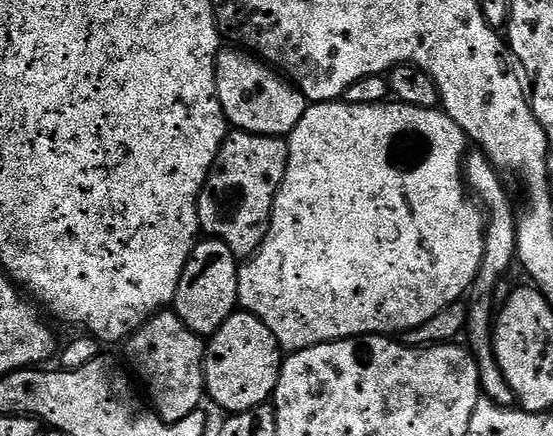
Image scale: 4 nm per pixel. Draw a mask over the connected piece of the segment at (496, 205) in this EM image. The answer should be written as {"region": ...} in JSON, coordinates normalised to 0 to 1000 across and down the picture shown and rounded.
{"region":[[[844,353],[839,365],[839,417],[854,440],[855,454],[875,477],[879,507],[879,544],[873,548],[872,606],[864,619],[864,633],[857,640],[857,654],[846,670],[843,700],[843,745],[839,752],[839,787],[852,819],[861,828],[861,846],[868,856],[868,883],[873,908],[906,933],[931,931],[933,908],[919,883],[911,856],[901,835],[901,821],[893,814],[893,736],[897,729],[897,702],[892,690],[892,665],[904,642],[917,628],[922,610],[931,610],[937,564],[933,562],[933,525],[937,498],[933,466],[922,459],[915,429],[908,422],[910,404],[899,383],[879,362],[877,353]]]}

